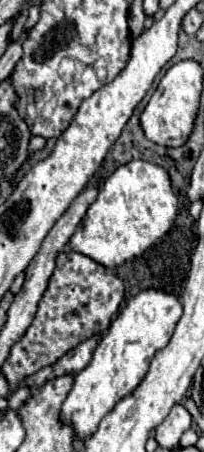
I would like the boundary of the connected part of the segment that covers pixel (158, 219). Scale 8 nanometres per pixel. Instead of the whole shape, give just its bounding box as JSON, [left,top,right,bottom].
[70,161,178,269]

